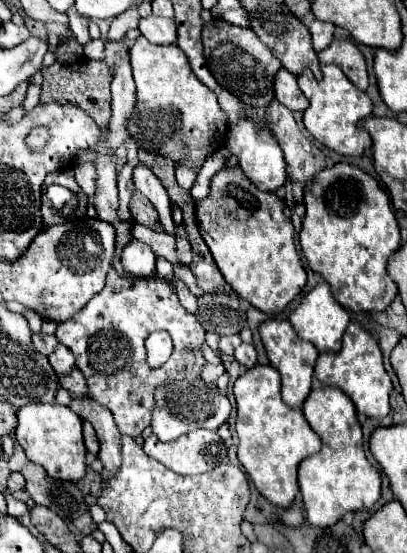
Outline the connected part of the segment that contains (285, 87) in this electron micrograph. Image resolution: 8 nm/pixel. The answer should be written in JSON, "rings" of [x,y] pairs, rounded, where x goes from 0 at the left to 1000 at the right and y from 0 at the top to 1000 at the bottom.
{"rings":[[[686,123],[686,134],[676,134],[676,177],[710,199],[744,203],[759,192],[759,181],[730,156],[730,137],[720,137],[705,123]]]}

